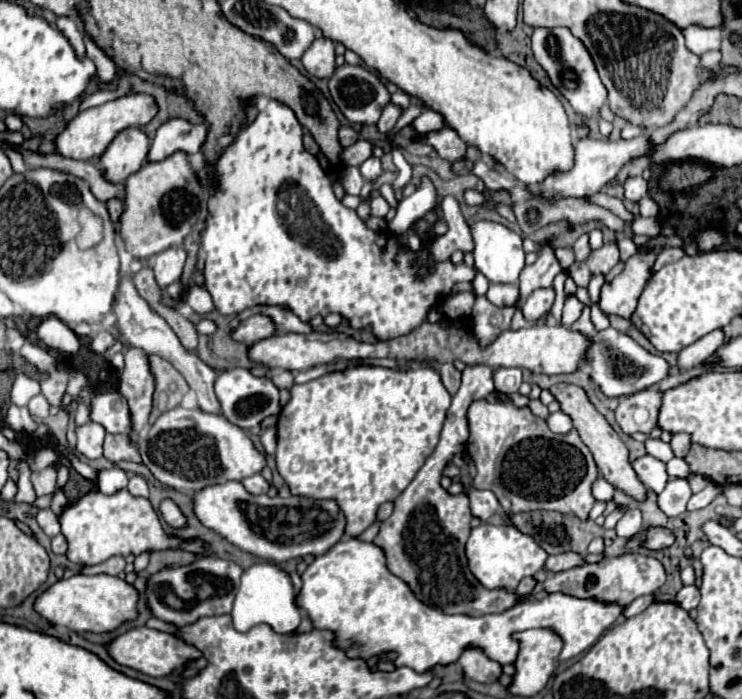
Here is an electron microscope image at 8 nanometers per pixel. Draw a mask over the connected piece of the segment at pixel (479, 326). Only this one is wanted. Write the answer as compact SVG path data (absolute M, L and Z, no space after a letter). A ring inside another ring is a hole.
M477 297L473 305L473 331L479 335L479 343L487 343L487 339L495 339L499 331L511 327L513 307L495 307L485 297Z

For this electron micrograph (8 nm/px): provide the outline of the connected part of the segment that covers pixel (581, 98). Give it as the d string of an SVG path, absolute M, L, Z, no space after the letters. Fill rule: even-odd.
M537 27L531 41L537 63L545 69L545 73L549 75L551 83L559 89L559 93L571 103L573 111L585 121L599 117L599 111L607 101L607 89L599 79L599 73L587 47L567 27L553 27L553 29Z

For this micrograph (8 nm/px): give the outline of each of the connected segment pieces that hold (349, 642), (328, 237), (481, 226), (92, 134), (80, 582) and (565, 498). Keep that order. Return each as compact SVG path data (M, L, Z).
M355 537L341 539L329 553L315 557L301 573L301 579L303 587L295 597L295 605L307 611L315 629L333 631L333 645L343 649L347 657L369 661L393 651L397 653L395 667L411 667L417 673L427 673L435 665L451 665L465 649L481 649L501 665L515 665L519 641L513 639L513 633L527 629L551 629L563 641L557 661L571 659L589 649L621 613L617 603L595 603L595 599L571 599L563 593L551 593L545 599L521 603L497 615L447 615L419 603L407 583L387 571L383 551Z
M271 99L269 105L257 115L257 119L253 121L251 127L247 127L245 131L239 131L239 135L231 141L231 145L227 145L227 149L221 151L219 159L213 165L205 165L203 173L205 173L205 189L209 193L209 201L207 201L207 217L203 223L203 231L201 231L201 253L205 257L205 287L213 297L215 309L223 315L237 315L247 307L253 307L257 303L269 303L269 305L283 305L287 309L291 309L301 321L309 323L315 315L329 315L329 313L341 313L343 317L349 319L351 327L359 329L365 325L371 325L373 333L377 339L391 339L395 335L407 335L407 331L419 327L419 323L423 323L427 319L427 311L435 305L437 297L449 295L451 293L451 285L459 283L459 281L471 281L475 277L475 269L467 267L467 265L453 265L451 261L445 263L435 263L435 269L429 269L427 277L419 279L417 277L417 269L411 267L413 261L413 253L407 247L399 247L397 239L393 233L383 233L383 235L373 235L371 229L365 227L365 223L359 219L355 209L347 209L341 205L341 201L335 197L333 187L325 175L325 171L321 169L317 157L313 157L311 153L305 151L303 147L303 127L297 121L295 113L283 105L281 101Z
M479 221L471 227L475 239L475 267L491 283L517 283L525 267L521 235L493 221Z
M135 93L135 95L123 95L117 97L113 101L107 101L99 107L91 107L83 113L79 113L67 127L65 131L55 139L57 145L57 153L61 153L63 157L69 159L83 159L83 161L91 161L103 155L103 151L109 147L109 143L113 141L113 137L127 129L127 127L143 127L147 125L155 115L157 115L159 107L155 97L145 95L145 93Z
M80 567L71 571L65 568L64 578L69 579L61 579L41 597L37 597L35 611L39 615L43 615L53 625L63 625L77 633L83 633L83 631L111 633L119 629L123 623L135 621L139 617L137 613L139 591L133 585L111 575L76 575L79 569Z
M483 399L479 403L473 403L471 411L467 411L467 419L471 431L467 441L467 453L477 465L477 477L473 485L477 489L491 489L507 515L533 509L547 509L559 513L573 513L579 519L589 517L589 511L595 505L591 485L599 477L599 469L593 461L591 451L581 441L575 429L571 429L567 435L557 435L547 427L545 419L535 417L529 411L529 407L519 409L503 399Z

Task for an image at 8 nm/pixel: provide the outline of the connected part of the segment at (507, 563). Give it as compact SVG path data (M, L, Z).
M481 523L479 527L471 529L465 553L469 559L471 573L485 589L507 589L509 593L515 593L519 581L541 571L547 561L547 551L531 535L521 533L513 525Z

